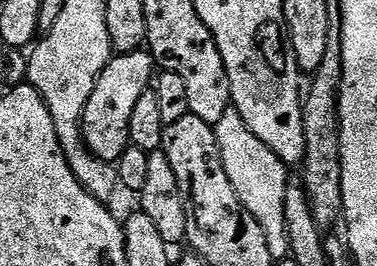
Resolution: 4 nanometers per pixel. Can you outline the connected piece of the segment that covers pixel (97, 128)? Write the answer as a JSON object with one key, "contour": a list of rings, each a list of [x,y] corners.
{"contour":[[[148,49],[132,50],[110,58],[107,68],[103,68],[95,84],[95,92],[91,92],[91,100],[87,100],[87,108],[81,121],[81,139],[96,158],[116,163],[121,153],[131,145],[131,112],[138,103],[139,96],[143,96],[143,92],[147,92],[154,82],[155,63]]]}

